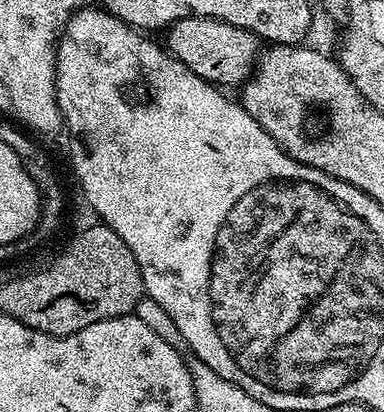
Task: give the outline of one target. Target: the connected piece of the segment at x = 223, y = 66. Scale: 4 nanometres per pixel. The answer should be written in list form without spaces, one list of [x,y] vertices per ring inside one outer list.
[[[184,18],[168,27],[166,34],[169,35],[163,38],[163,42],[170,54],[174,54],[180,62],[187,64],[187,68],[191,68],[191,72],[195,72],[195,76],[221,88],[244,86],[259,61],[257,35],[251,33],[247,28],[239,28],[235,24],[227,24],[223,20]]]

